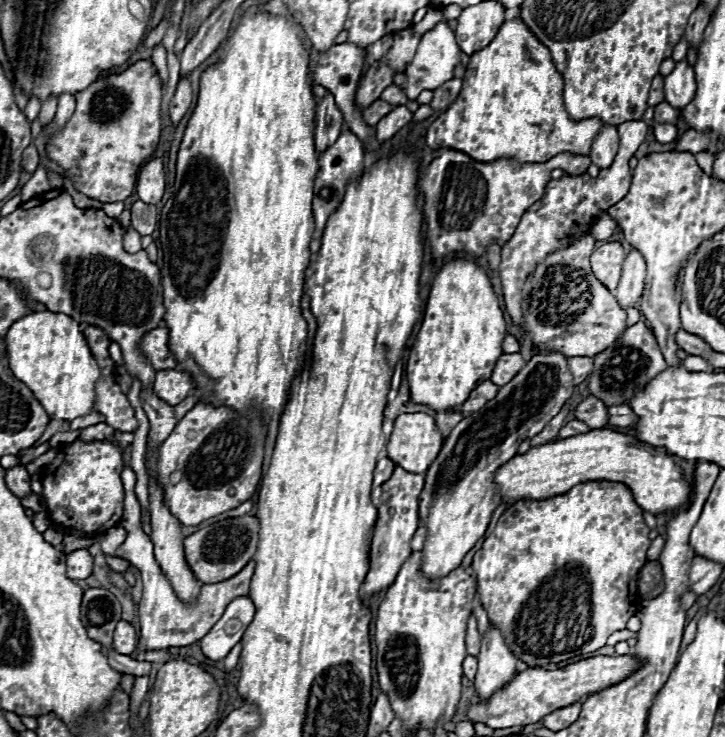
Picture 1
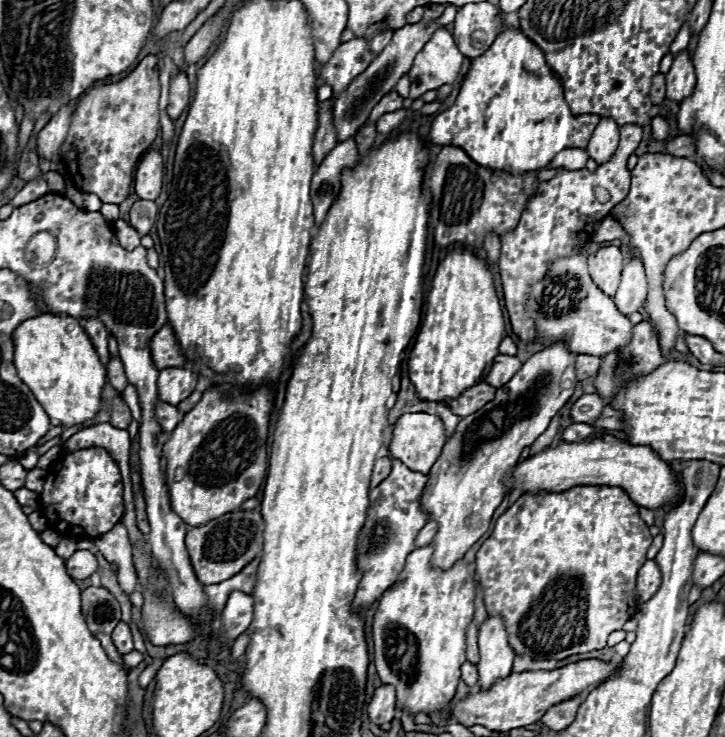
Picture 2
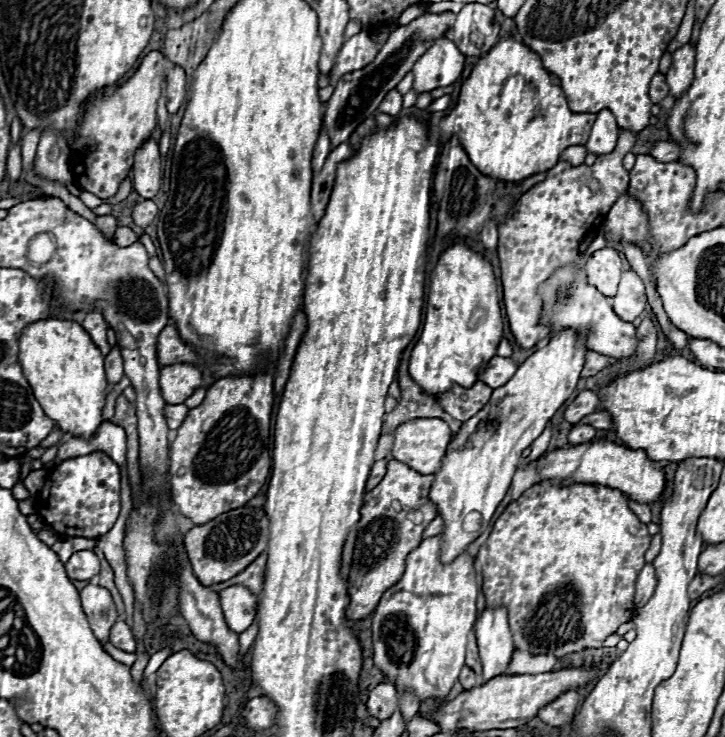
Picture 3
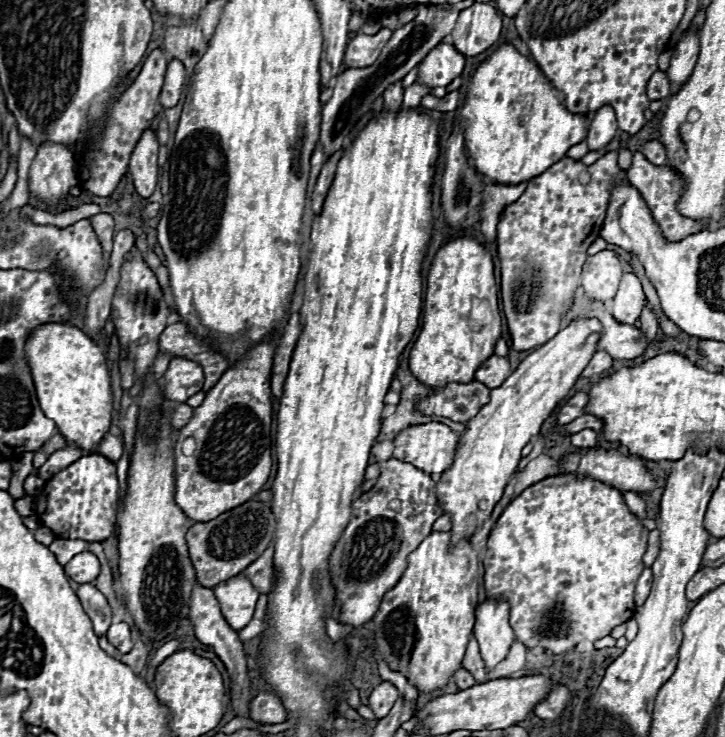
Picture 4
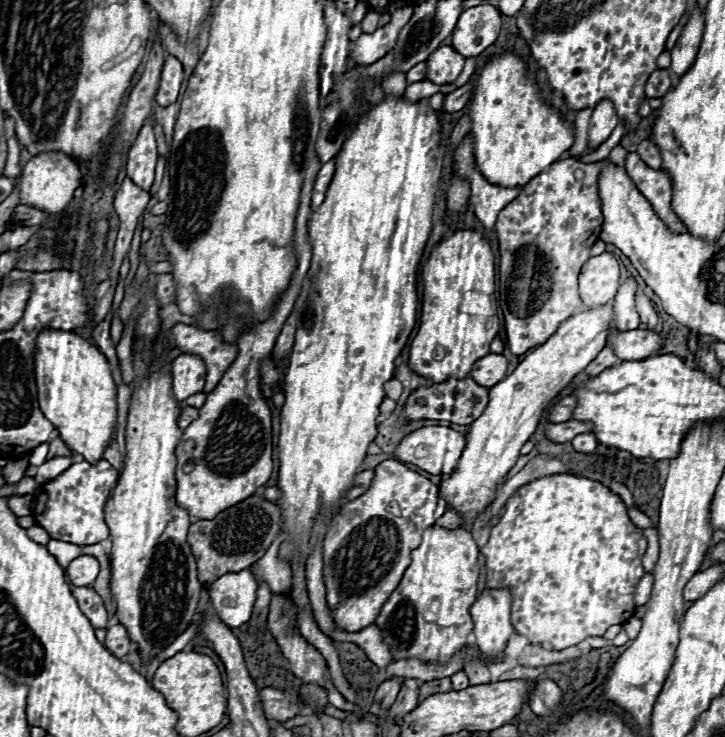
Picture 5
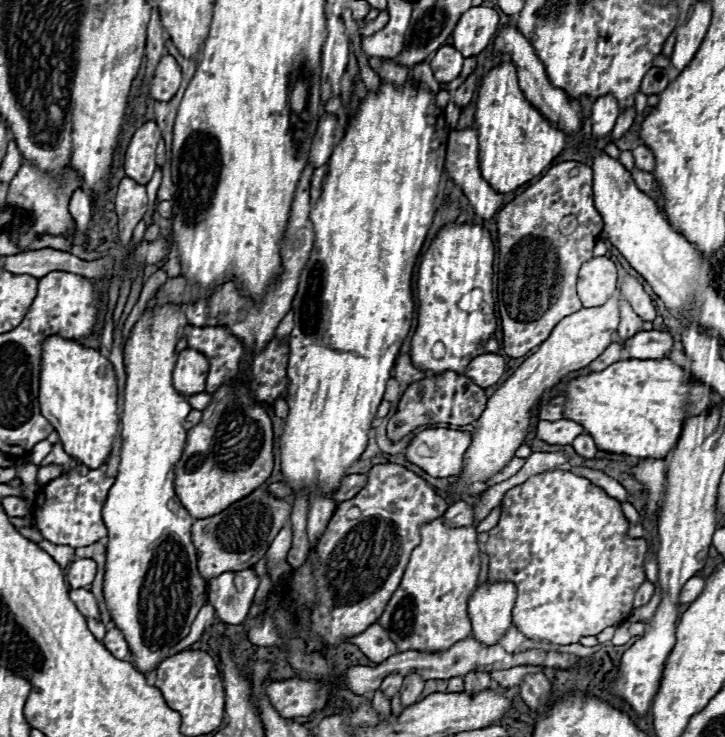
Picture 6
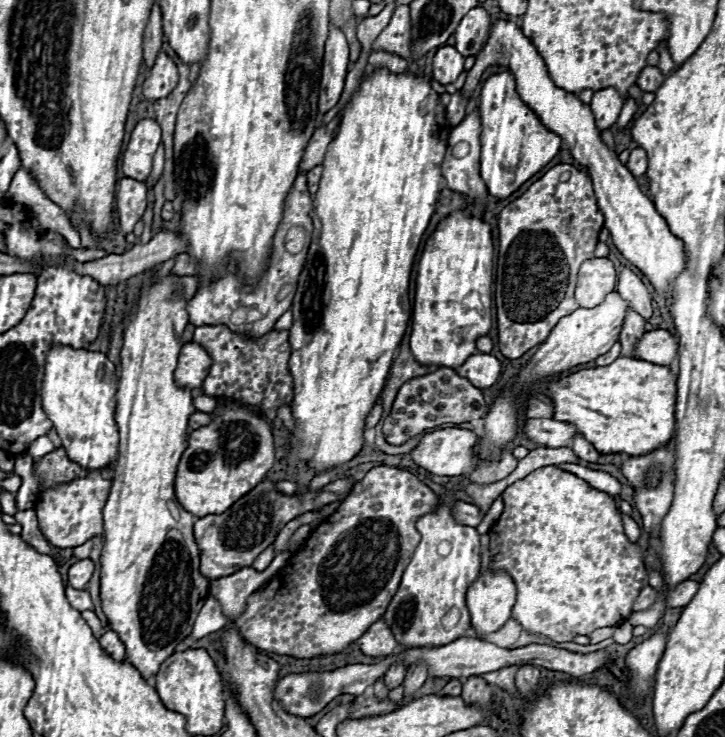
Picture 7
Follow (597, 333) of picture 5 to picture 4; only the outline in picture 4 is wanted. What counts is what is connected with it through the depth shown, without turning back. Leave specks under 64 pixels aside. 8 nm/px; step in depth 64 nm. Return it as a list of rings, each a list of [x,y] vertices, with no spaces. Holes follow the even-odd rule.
[[[598,318],[570,322],[544,346],[526,356],[506,378],[506,382],[490,392],[490,402],[476,414],[476,418],[468,420],[466,430],[460,434],[452,466],[440,474],[436,484],[436,500],[452,522],[452,546],[468,540],[476,532],[474,526],[468,526],[470,518],[474,518],[478,524],[488,520],[496,502],[504,494],[508,478],[512,478],[516,472],[516,466],[522,458],[520,450],[534,436],[538,436],[544,420],[572,390],[578,376],[596,352],[600,332],[602,326]]]

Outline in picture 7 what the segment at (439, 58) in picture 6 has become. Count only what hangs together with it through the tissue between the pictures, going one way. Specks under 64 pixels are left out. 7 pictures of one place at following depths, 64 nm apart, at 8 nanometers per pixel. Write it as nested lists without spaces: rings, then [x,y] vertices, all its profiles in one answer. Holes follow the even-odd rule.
[[[454,46],[438,48],[432,62],[432,78],[440,84],[452,84],[462,72],[464,56]]]

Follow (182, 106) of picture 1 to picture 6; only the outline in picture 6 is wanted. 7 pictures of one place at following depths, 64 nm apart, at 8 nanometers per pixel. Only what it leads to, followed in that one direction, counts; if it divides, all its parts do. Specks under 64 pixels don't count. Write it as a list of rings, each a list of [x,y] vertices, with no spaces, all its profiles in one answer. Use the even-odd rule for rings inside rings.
[[[162,56],[150,86],[150,98],[158,102],[170,102],[178,92],[180,82],[182,82],[182,72],[178,62],[172,56]]]

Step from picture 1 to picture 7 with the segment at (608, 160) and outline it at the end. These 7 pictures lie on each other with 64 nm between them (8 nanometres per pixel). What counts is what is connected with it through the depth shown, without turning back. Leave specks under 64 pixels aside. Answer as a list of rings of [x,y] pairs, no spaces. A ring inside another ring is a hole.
[[[604,88],[600,92],[594,94],[592,98],[592,112],[594,112],[594,118],[596,118],[596,128],[602,132],[610,126],[614,126],[620,110],[622,110],[622,104],[624,100],[620,98],[620,94],[614,90],[614,88]]]

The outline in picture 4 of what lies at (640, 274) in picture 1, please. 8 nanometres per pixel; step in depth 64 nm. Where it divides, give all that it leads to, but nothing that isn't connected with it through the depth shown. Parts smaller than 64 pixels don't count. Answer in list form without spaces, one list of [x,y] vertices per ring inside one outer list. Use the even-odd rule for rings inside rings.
[[[624,274],[618,294],[612,300],[614,318],[622,324],[634,324],[640,318],[644,306],[646,306],[646,296],[642,292],[640,280],[634,274]]]

